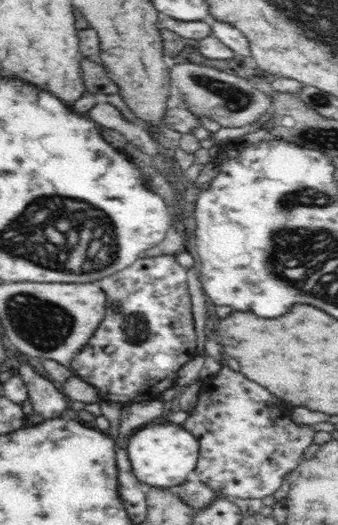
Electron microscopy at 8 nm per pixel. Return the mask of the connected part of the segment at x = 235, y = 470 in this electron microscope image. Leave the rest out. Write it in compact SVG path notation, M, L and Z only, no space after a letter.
M225 365L217 379L213 381L213 387L207 387L207 383L201 385L201 391L197 395L197 405L189 411L189 417L181 423L183 429L187 429L191 435L199 441L199 461L197 469L193 471L193 477L207 483L209 487L223 491L223 495L239 497L239 499L265 499L279 491L285 477L295 473L299 465L305 461L305 451L313 443L315 429L313 425L297 425L291 419L291 409L287 403L283 403L279 397L275 397L267 387L245 379L245 375L231 373Z

